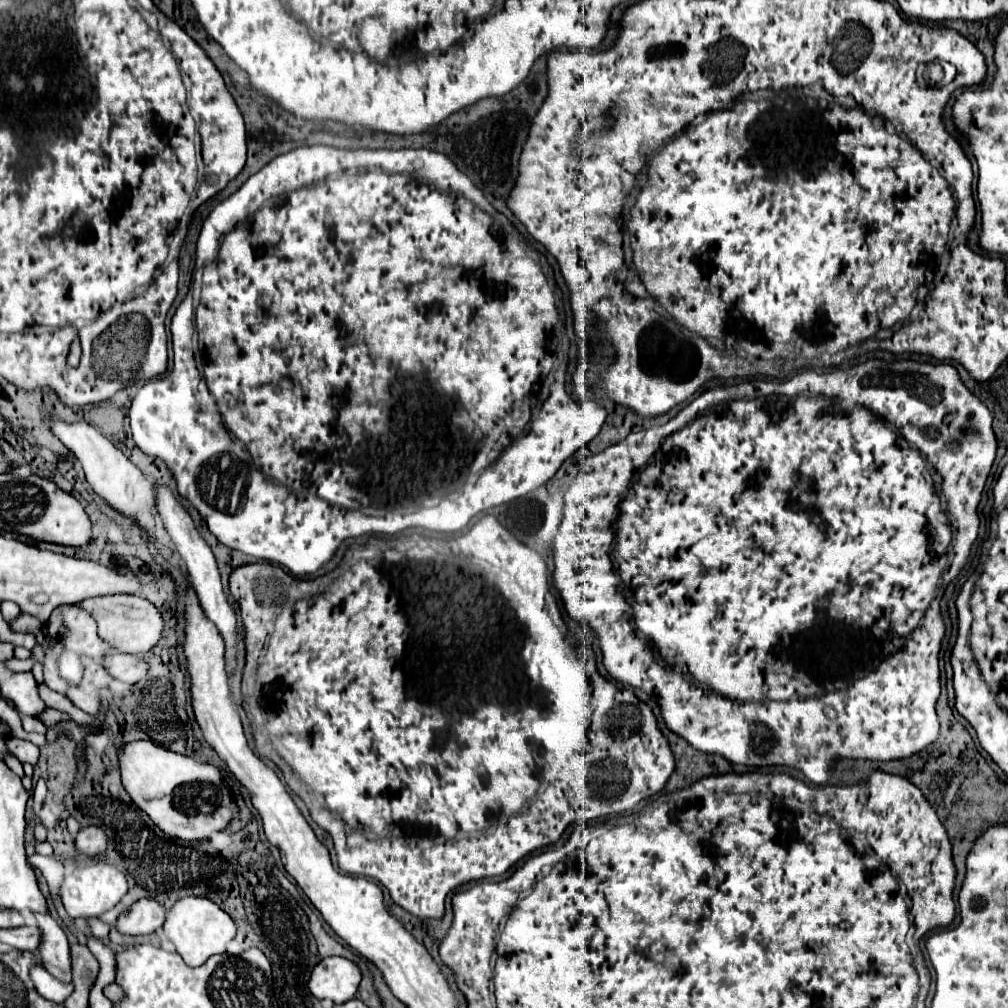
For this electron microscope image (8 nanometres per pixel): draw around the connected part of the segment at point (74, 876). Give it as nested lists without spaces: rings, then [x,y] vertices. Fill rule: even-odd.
[[[98,862],[98,864],[90,864],[90,866],[78,866],[64,878],[62,904],[68,912],[68,916],[72,916],[72,918],[78,918],[78,916],[92,918],[92,916],[100,916],[100,914],[112,910],[126,892],[128,892],[126,876],[120,870],[116,870],[116,866]]]

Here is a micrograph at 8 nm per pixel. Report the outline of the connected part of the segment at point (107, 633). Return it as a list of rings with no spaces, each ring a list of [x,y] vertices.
[[[110,594],[110,596],[100,596],[100,598],[88,598],[82,604],[74,604],[88,612],[96,624],[98,624],[98,634],[104,642],[108,642],[114,650],[118,652],[128,652],[128,654],[144,654],[152,646],[156,646],[164,622],[156,606],[152,606],[148,600],[138,598],[134,594]]]

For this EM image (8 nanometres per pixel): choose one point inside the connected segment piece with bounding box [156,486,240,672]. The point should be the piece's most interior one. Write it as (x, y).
(197, 557)

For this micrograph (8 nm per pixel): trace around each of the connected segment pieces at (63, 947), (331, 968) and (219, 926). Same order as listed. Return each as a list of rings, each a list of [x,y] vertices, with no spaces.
[[[36,914],[36,920],[42,930],[42,944],[38,952],[44,968],[60,982],[70,982],[70,948],[64,930],[50,914]]]
[[[330,956],[314,966],[308,980],[308,990],[312,990],[312,996],[320,1000],[328,998],[334,1004],[342,1004],[354,998],[360,980],[362,974],[354,962]]]
[[[182,898],[176,902],[168,910],[162,930],[188,966],[202,966],[212,954],[224,954],[226,944],[236,936],[236,924],[232,918],[208,898]]]

